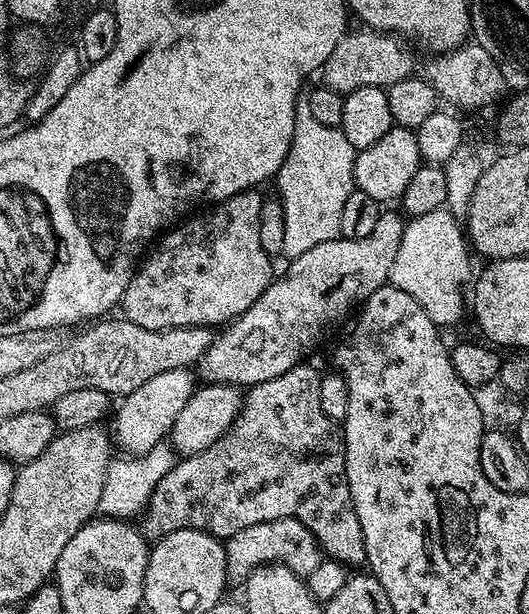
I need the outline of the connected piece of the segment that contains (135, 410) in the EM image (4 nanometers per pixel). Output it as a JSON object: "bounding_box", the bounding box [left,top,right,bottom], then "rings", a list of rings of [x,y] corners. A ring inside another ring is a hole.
{"bounding_box":[113,369,196,456],"rings":[[[189,369],[169,370],[160,372],[160,376],[152,376],[140,388],[136,388],[131,394],[125,395],[122,402],[117,403],[114,418],[113,437],[123,446],[127,455],[133,456],[148,452],[151,448],[159,445],[169,435],[176,416],[180,416],[180,408],[188,404],[196,389],[195,375]],[[118,410],[118,415],[117,414]],[[118,437],[118,438],[117,438]]]}

